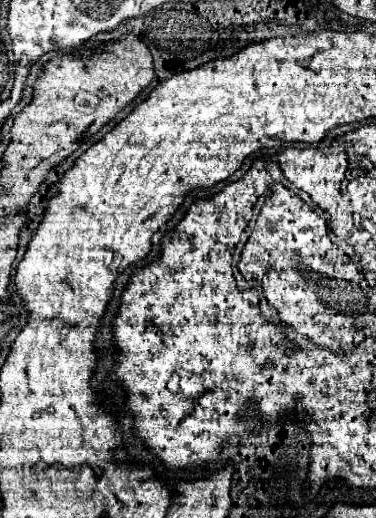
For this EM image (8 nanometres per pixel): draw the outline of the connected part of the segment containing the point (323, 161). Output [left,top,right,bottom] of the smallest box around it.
[274,142,348,212]

